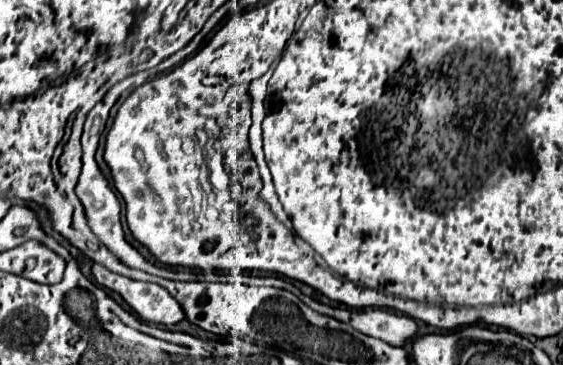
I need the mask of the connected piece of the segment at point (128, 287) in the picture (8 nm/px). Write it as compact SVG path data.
M98 263L92 265L92 275L98 285L122 295L122 299L138 313L138 317L148 323L174 325L184 319L178 301L174 301L174 297L170 297L170 293L156 283L132 281L108 271Z

